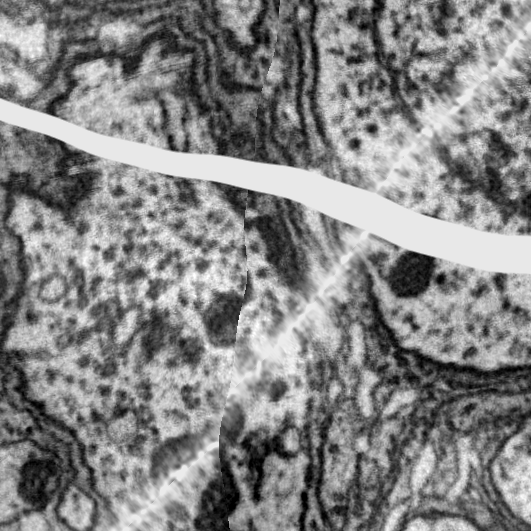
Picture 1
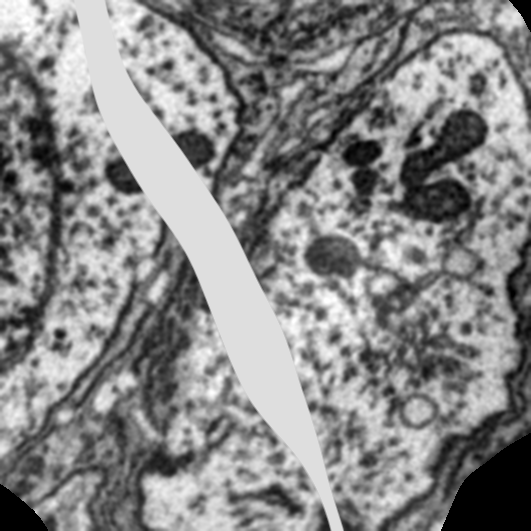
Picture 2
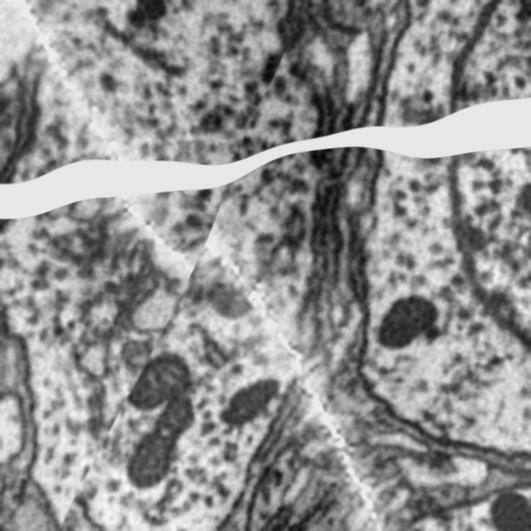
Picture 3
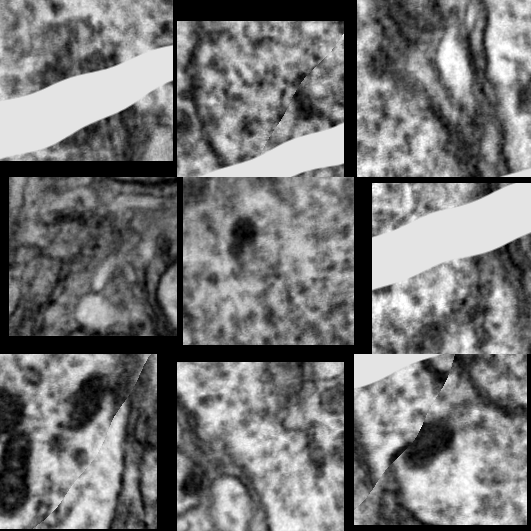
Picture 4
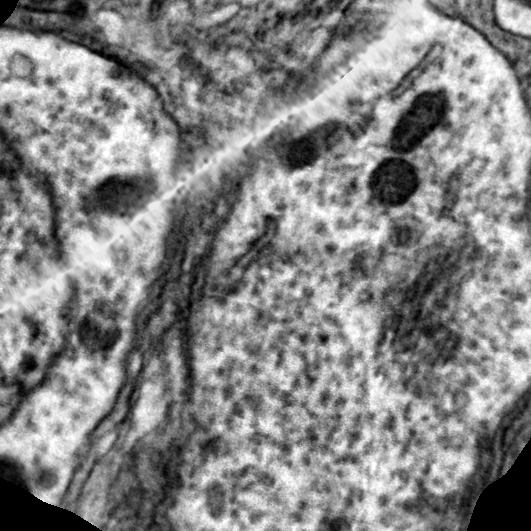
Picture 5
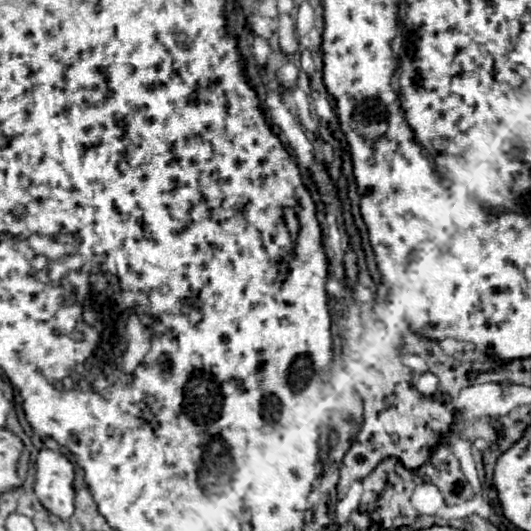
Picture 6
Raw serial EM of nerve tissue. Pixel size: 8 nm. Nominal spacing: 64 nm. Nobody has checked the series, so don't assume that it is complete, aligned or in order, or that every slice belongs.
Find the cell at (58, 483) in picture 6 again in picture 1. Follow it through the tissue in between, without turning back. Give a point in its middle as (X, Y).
(77, 509)

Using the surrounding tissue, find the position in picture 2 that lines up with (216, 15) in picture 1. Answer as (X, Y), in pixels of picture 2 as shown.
(110, 492)

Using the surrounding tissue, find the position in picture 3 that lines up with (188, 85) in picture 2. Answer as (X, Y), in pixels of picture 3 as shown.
(419, 389)

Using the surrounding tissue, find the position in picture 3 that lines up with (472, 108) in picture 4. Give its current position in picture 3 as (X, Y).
(361, 112)

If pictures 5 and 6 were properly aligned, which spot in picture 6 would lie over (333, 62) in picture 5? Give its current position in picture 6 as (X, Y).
(322, 477)

